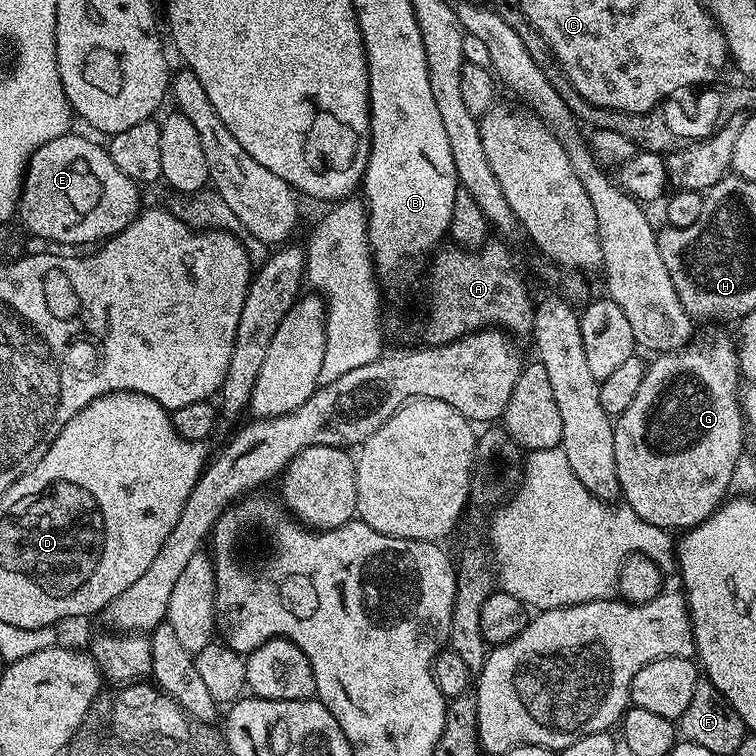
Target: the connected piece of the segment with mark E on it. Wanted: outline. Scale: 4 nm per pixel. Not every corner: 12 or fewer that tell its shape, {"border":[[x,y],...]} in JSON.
{"border":[[54,138],[29,158],[18,220],[95,245],[140,215],[142,188],[103,143]]}

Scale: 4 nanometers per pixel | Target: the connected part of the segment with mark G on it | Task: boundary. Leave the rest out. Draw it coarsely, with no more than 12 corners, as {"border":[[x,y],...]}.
{"border":[[728,336],[661,352],[614,424],[623,503],[687,530],[745,451]]}

